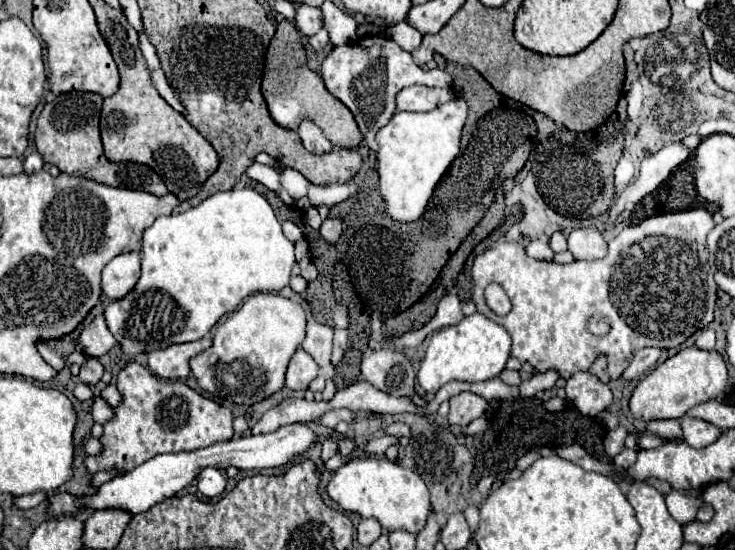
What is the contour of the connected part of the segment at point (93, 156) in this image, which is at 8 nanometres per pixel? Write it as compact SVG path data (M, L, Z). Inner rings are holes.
M68 92L56 96L54 102L46 104L38 116L38 126L34 132L34 144L44 162L58 166L64 174L82 176L100 184L130 188L130 190L146 190L154 196L164 196L168 192L162 178L144 164L122 162L112 164L102 150L100 132L98 132L98 118L102 108L102 96L92 92Z

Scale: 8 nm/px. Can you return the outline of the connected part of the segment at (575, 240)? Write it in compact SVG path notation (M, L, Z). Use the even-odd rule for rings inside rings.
M576 228L568 236L568 250L576 260L594 260L604 258L608 252L608 244L602 232L594 228Z

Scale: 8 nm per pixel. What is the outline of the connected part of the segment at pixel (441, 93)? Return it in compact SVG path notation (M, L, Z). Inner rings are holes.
M412 86L412 88L404 88L404 92L400 92L400 96L396 96L396 104L398 104L398 110L430 112L452 98L454 96L452 96L450 88Z

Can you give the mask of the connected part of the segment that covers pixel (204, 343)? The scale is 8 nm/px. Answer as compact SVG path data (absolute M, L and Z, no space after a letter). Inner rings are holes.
M204 336L196 342L184 342L184 344L172 344L164 350L154 350L148 354L148 368L166 380L184 380L190 374L188 360L196 354L200 354L204 348L212 344L210 336Z

